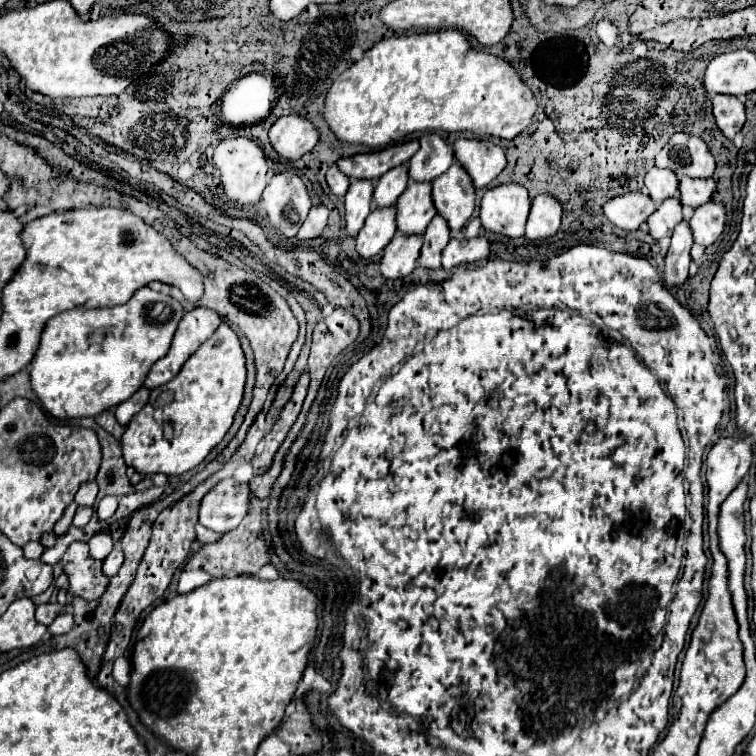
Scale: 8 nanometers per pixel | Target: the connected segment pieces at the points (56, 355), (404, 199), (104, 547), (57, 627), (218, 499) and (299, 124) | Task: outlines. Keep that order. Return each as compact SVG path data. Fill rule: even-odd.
M138 288L126 304L92 310L68 310L56 314L46 322L40 346L30 362L30 384L34 394L38 396L46 412L58 420L96 416L128 400L142 386L150 366L168 352L180 318L182 306L168 294L160 294L150 288ZM95 332L106 332L102 344L88 344L86 336Z
M430 182L414 184L396 202L396 226L404 236L424 236L430 220L436 216L434 204L430 200Z
M98 532L98 534L94 534L94 536L88 540L88 544L90 544L90 556L92 556L94 560L104 560L104 558L112 552L112 538L110 538L108 532Z
M66 612L66 614L60 614L60 616L48 626L48 632L50 632L52 636L60 636L60 634L70 632L72 626L74 626L74 616L72 616L72 612Z
M236 480L218 482L200 502L198 522L208 530L226 534L234 530L248 512L250 490L248 484L236 484Z
M282 116L268 130L272 148L280 160L298 160L312 152L318 142L318 130L306 122L302 116Z

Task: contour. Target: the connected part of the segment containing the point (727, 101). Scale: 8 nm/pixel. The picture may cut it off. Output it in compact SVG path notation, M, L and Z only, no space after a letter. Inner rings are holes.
M716 94L712 98L712 114L720 132L730 140L740 132L746 122L744 104L738 98L726 94Z

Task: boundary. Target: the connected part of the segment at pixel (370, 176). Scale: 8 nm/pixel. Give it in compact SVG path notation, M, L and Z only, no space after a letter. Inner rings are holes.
M418 140L396 144L378 152L356 154L350 158L340 158L336 164L350 180L378 180L382 174L394 166L406 164L418 150Z

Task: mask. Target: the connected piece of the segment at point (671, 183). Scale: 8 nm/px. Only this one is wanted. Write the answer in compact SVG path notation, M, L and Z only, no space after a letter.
M652 168L648 170L646 174L646 180L644 180L644 186L650 194L650 198L660 204L668 198L674 198L676 196L676 190L678 190L678 178L674 176L674 172L670 170L662 170L662 168Z

